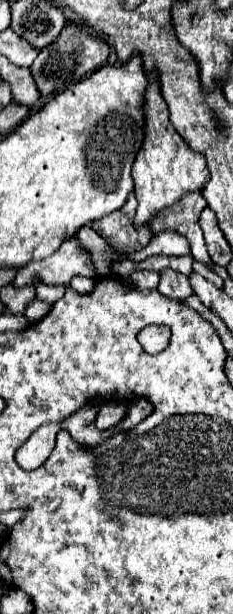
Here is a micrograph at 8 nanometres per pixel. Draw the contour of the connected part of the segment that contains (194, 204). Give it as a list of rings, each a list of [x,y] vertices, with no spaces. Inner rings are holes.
[[[200,192],[186,194],[176,206],[162,210],[150,222],[150,230],[154,236],[166,230],[182,234],[192,248],[192,256],[200,262],[208,262],[208,250],[202,238],[202,228],[198,226],[198,218],[204,208],[206,208],[206,200]]]

